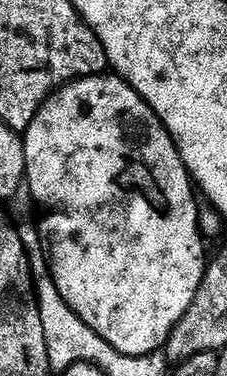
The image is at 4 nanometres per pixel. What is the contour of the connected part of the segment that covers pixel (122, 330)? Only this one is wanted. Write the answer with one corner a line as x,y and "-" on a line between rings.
104,74
101,76
87,76
84,80
74,80
72,84
67,84
59,89
54,96
50,96
41,106
41,110
33,118
33,122
27,127
26,132
22,133
23,145
25,146
25,166
27,167
26,187
31,188
31,196
37,203
43,207
43,224
41,223
41,232
45,237
46,247
49,249
50,276
55,281
57,290
60,291
61,298
72,308
79,316
81,322
85,322
98,335
101,336
113,348
123,355
127,356
149,356
152,353
158,353
171,337
172,330
185,318
185,310
193,306
193,298
197,298
197,290
201,286
204,274
207,273
208,257
203,257
203,236
199,233
199,204
195,201
197,197
196,189
193,187
193,181
187,167
183,164
181,154
173,142
173,138
167,133
167,127
159,120
157,113
146,104
139,95
131,89
131,85
118,74

